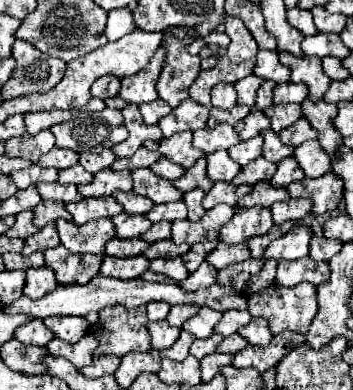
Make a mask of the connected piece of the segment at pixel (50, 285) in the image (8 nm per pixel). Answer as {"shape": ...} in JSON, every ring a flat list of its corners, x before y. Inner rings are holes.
{"shape":[[37,267,37,269,27,269,27,283,25,283,25,295,31,299,39,299,53,291,57,287,55,273,49,267]]}

